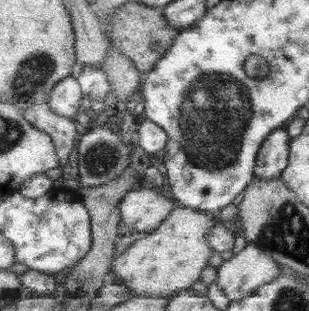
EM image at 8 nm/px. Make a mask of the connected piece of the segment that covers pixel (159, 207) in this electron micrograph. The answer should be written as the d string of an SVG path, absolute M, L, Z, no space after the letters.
M135 187L121 203L123 229L126 233L153 232L179 206L170 196L160 191Z

